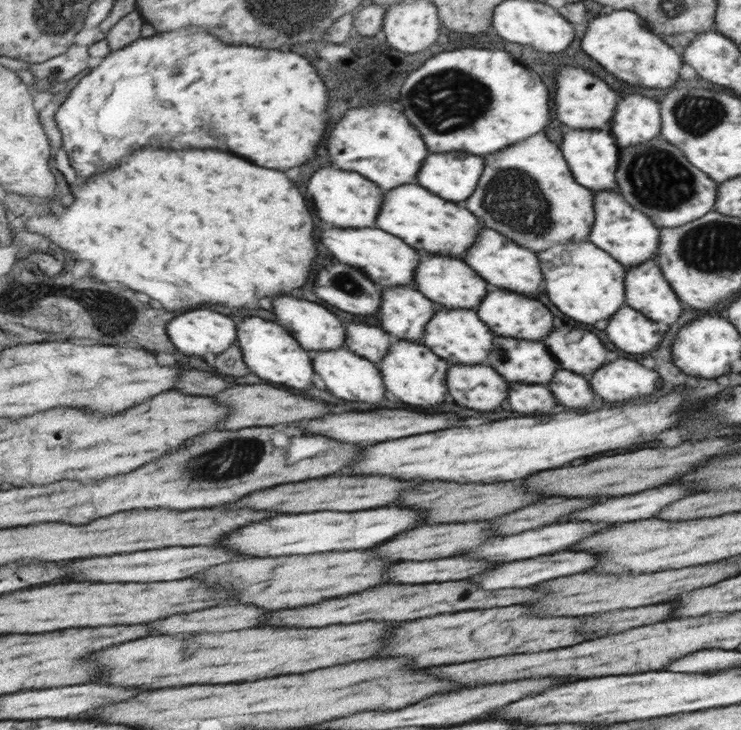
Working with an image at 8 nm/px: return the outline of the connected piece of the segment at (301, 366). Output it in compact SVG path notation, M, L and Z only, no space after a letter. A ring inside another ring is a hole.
M250 316L246 322L240 324L240 346L246 354L246 362L250 364L250 370L270 382L270 384L284 384L296 390L306 390L312 384L314 368L310 372L310 356L305 347L300 348L300 343L296 342L289 332L286 332L280 324L266 322L262 318Z

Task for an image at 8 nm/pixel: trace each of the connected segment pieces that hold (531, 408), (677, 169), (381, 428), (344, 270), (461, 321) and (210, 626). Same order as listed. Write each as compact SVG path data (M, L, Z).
M510 384L510 404L512 410L522 414L550 414L556 406L553 391L540 384Z
M660 136L642 144L620 148L617 190L638 210L644 211L659 228L676 228L692 221L697 221L705 214L716 209L720 186L705 171L689 161L686 154L673 143L666 142Z
M374 410L374 412L344 412L344 414L328 414L326 418L318 418L312 422L296 422L296 426L302 426L302 430L318 430L318 434L330 434L330 438L340 442L352 442L352 444L376 444L396 438L406 438L414 434L444 430L448 426L478 426L478 418L468 420L452 420L446 414L422 414L422 412L408 412L408 410Z
M338 262L322 268L314 280L314 294L318 298L344 312L366 316L368 321L376 321L381 291L382 287L363 273Z
M437 305L437 312L425 330L422 344L430 347L434 354L445 358L451 365L477 365L485 363L493 348L496 334L490 331L489 325L482 322L480 315L472 308L446 308Z
M218 606L208 610L198 610L192 614L176 614L166 620L150 622L160 634L182 634L182 632L226 632L252 628L266 616L264 610L256 606Z

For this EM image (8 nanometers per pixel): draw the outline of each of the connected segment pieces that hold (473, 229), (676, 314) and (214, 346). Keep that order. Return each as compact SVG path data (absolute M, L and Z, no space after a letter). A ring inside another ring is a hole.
M406 184L385 191L384 204L377 218L377 226L390 234L398 235L417 251L427 250L432 254L442 254L452 258L463 258L480 236L482 224L470 210L460 208L460 204L446 202L440 195L430 194L418 184Z
M646 261L627 271L625 304L654 319L654 322L662 322L668 326L674 324L682 314L682 306L656 261Z
M194 310L168 327L174 344L192 356L220 355L238 342L238 324L214 310Z

